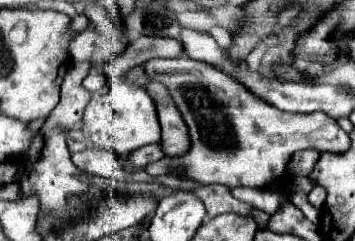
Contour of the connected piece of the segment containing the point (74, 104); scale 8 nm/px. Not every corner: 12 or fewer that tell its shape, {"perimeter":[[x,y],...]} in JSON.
{"perimeter":[[73,62],[61,84],[61,102],[41,134],[69,132],[83,116],[89,92],[81,86],[89,62]]}

